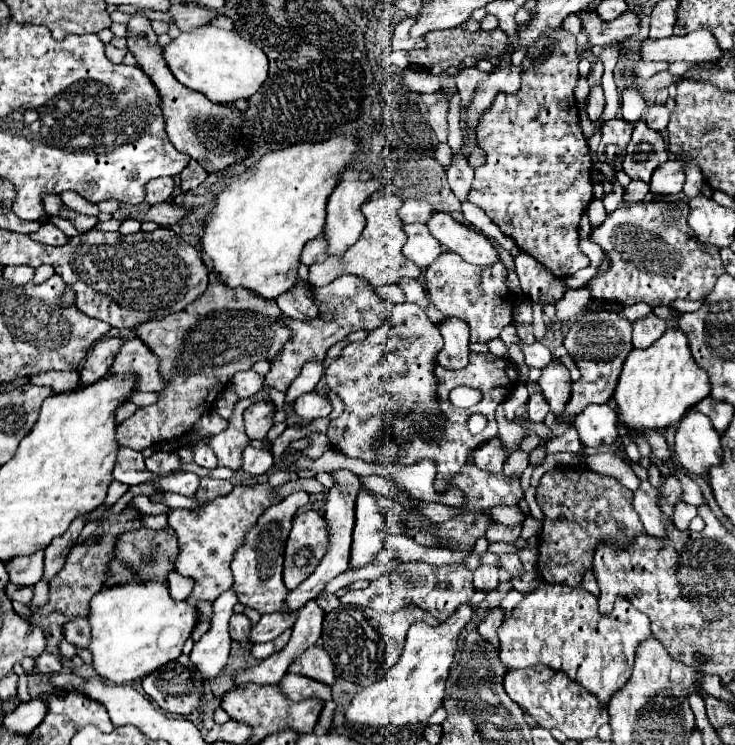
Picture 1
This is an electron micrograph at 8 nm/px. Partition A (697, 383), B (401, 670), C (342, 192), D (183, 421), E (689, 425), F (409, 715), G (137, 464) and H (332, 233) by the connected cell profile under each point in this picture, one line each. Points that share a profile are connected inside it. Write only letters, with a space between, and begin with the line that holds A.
A
B F
C H
D
E
G

